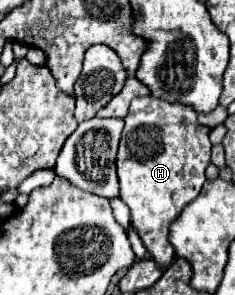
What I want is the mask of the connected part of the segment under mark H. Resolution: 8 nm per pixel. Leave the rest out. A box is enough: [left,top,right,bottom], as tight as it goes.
[117,95,211,267]

